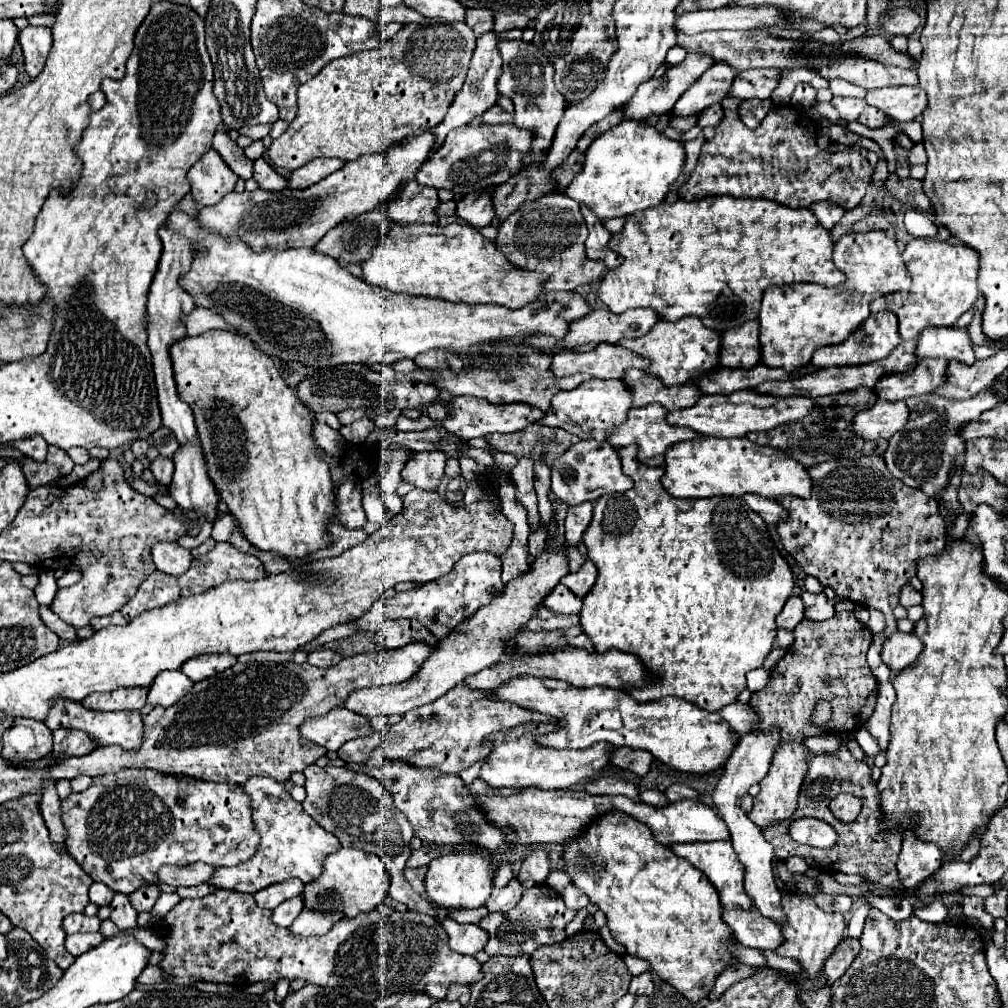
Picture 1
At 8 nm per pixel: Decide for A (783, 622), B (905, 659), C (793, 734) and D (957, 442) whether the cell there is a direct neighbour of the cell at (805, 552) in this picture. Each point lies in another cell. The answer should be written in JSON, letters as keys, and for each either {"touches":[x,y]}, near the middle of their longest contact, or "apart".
{"A":"apart","B":{"touches":[881,651]},"C":{"touches":[868,664]},"D":{"touches":[911,486]}}

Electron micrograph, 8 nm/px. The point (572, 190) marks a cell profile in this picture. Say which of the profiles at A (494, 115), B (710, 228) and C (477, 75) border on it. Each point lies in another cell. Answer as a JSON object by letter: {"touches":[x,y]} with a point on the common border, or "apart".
{"A":"apart","B":{"touches":[645,210]},"C":"apart"}

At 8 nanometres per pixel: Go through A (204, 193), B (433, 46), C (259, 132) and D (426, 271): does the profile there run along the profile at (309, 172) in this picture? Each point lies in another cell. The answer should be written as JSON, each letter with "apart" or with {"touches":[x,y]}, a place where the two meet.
{"A":"apart","B":{"touches":[318,157]},"C":"apart","D":"apart"}

